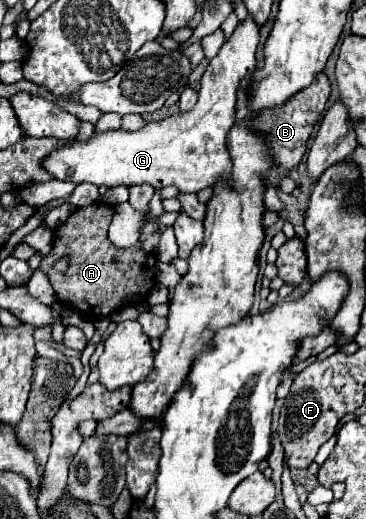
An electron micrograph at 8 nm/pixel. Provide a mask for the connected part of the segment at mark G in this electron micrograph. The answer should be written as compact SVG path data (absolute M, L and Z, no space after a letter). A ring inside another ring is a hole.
M247 18L237 26L233 36L221 46L219 54L209 62L203 78L201 78L201 90L199 100L191 112L175 114L169 118L163 118L159 122L149 122L141 126L135 132L129 130L107 130L107 132L93 132L89 140L75 138L71 144L57 148L43 160L43 168L53 174L57 180L67 180L73 184L79 182L91 182L95 186L133 186L133 184L151 184L155 186L177 186L181 192L197 194L203 188L213 188L219 180L225 180L231 176L231 158L225 146L227 132L235 124L235 102L237 102L237 88L245 74L255 70L255 50L259 44L259 26Z

